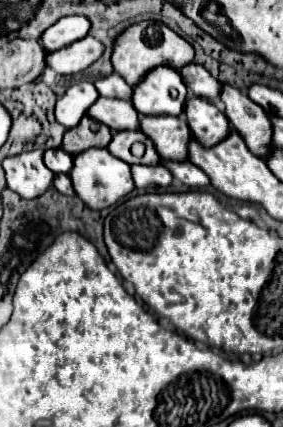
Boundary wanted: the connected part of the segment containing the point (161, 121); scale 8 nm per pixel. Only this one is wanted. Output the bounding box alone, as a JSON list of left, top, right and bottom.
[141,116,191,162]

